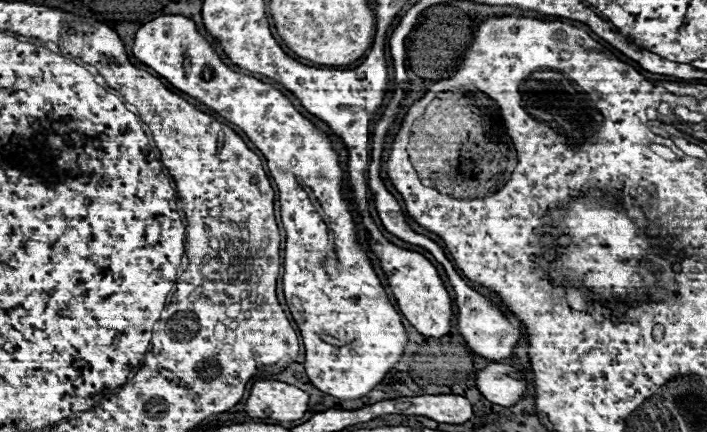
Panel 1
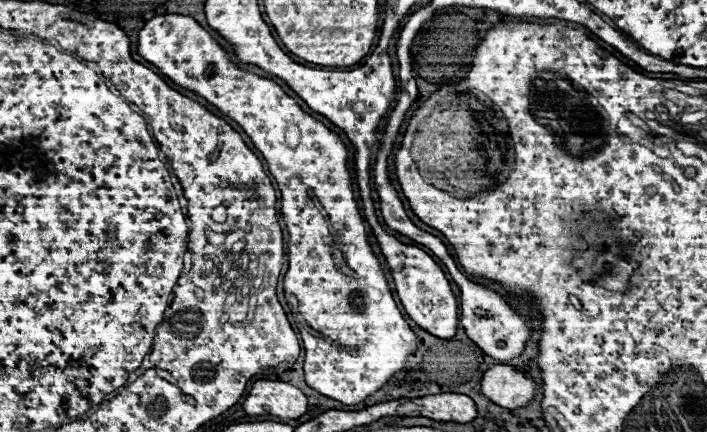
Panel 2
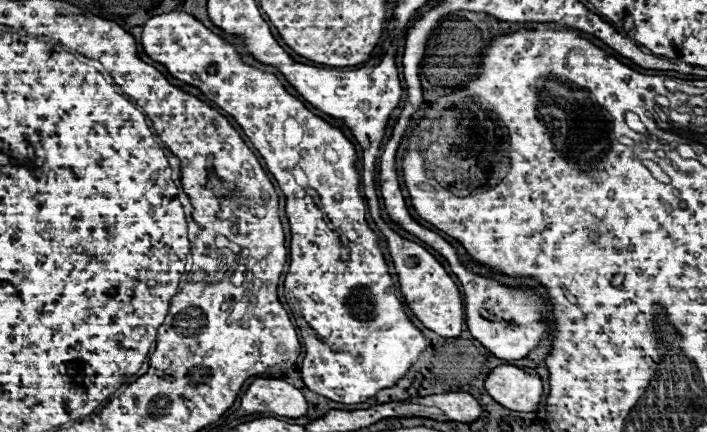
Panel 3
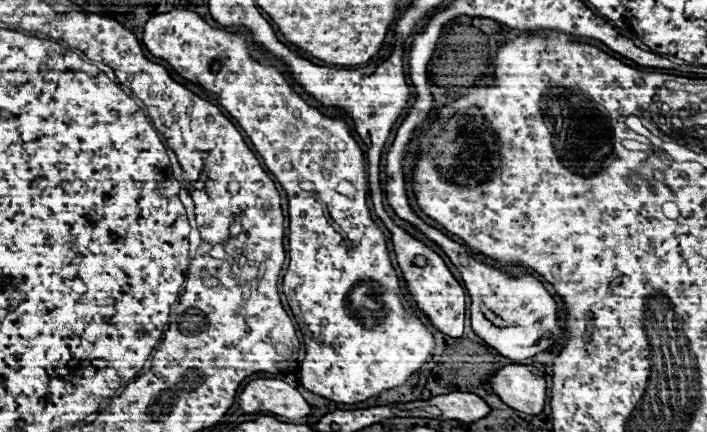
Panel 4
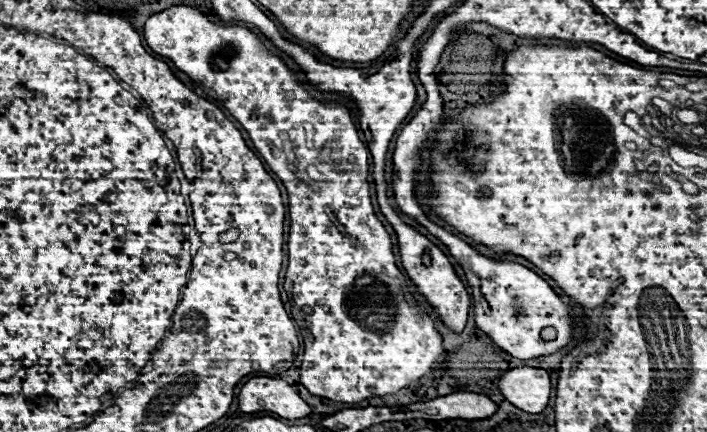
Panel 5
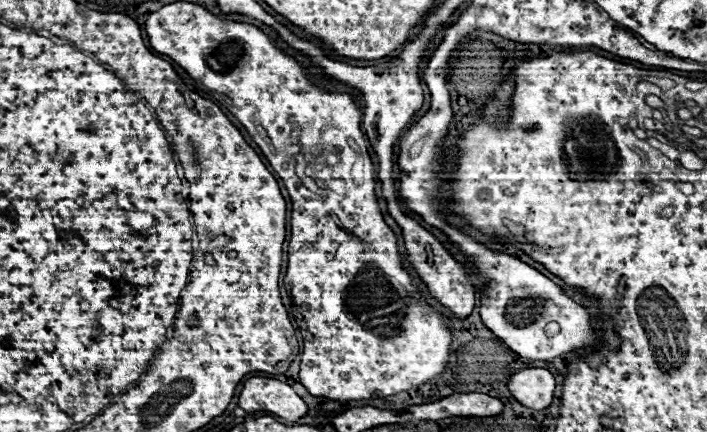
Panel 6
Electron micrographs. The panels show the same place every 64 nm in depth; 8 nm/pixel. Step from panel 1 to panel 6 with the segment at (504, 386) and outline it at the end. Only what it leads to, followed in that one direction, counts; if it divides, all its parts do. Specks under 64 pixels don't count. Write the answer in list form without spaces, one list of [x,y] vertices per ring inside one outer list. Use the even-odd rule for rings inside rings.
[[[526,368],[510,378],[508,390],[520,404],[532,410],[544,410],[552,404],[556,380],[546,368]]]

